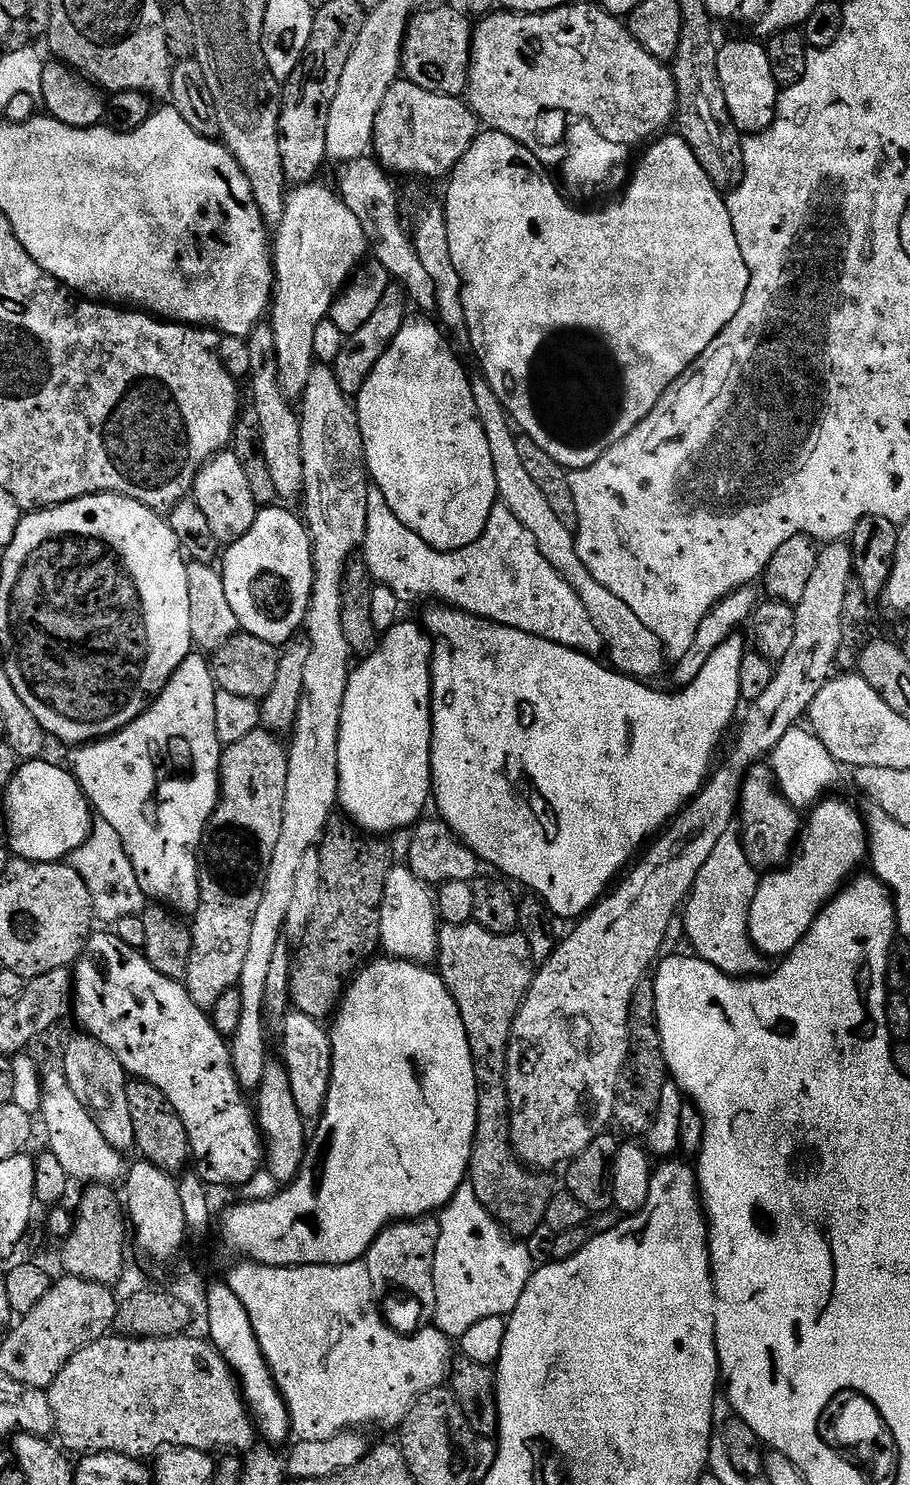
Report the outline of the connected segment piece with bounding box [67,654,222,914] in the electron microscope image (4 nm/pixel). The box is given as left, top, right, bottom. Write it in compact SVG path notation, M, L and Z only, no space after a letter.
M189 654L141 716L112 736L73 747L67 761L95 815L110 822L114 834L122 838L122 846L134 866L134 878L138 878L145 897L177 914L194 914L198 910L196 851L208 819L220 802L222 745L214 726L217 691L209 657Z

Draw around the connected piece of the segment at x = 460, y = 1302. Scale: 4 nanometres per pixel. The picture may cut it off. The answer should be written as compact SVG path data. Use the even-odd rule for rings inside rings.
M470 1182L460 1184L447 1206L440 1210L438 1219L439 1236L434 1258L435 1314L432 1322L444 1335L458 1340L480 1320L490 1316L504 1318L511 1315L534 1271L534 1263L524 1245L527 1243L507 1236L501 1225L482 1206Z

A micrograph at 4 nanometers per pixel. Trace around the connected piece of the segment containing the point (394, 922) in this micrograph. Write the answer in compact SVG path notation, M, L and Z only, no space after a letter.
M394 866L388 871L384 882L384 897L380 903L380 948L389 957L397 960L411 960L413 964L427 965L437 959L438 909L429 885L419 880L407 866Z

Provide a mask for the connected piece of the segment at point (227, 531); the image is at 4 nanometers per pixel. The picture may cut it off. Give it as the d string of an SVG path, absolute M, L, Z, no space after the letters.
M221 450L207 460L192 483L190 496L196 501L198 510L206 514L206 522L210 522L210 530L214 530L217 545L227 546L238 542L238 538L242 538L250 526L254 526L258 506L254 502L254 494L250 494L246 470L242 470L242 462L238 462L235 451Z

